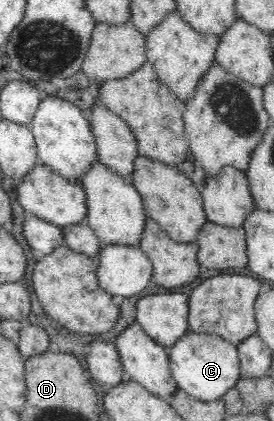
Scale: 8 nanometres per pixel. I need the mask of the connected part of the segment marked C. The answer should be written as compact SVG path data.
M189 331L166 349L169 369L178 388L202 402L221 399L242 375L237 346L217 334Z

